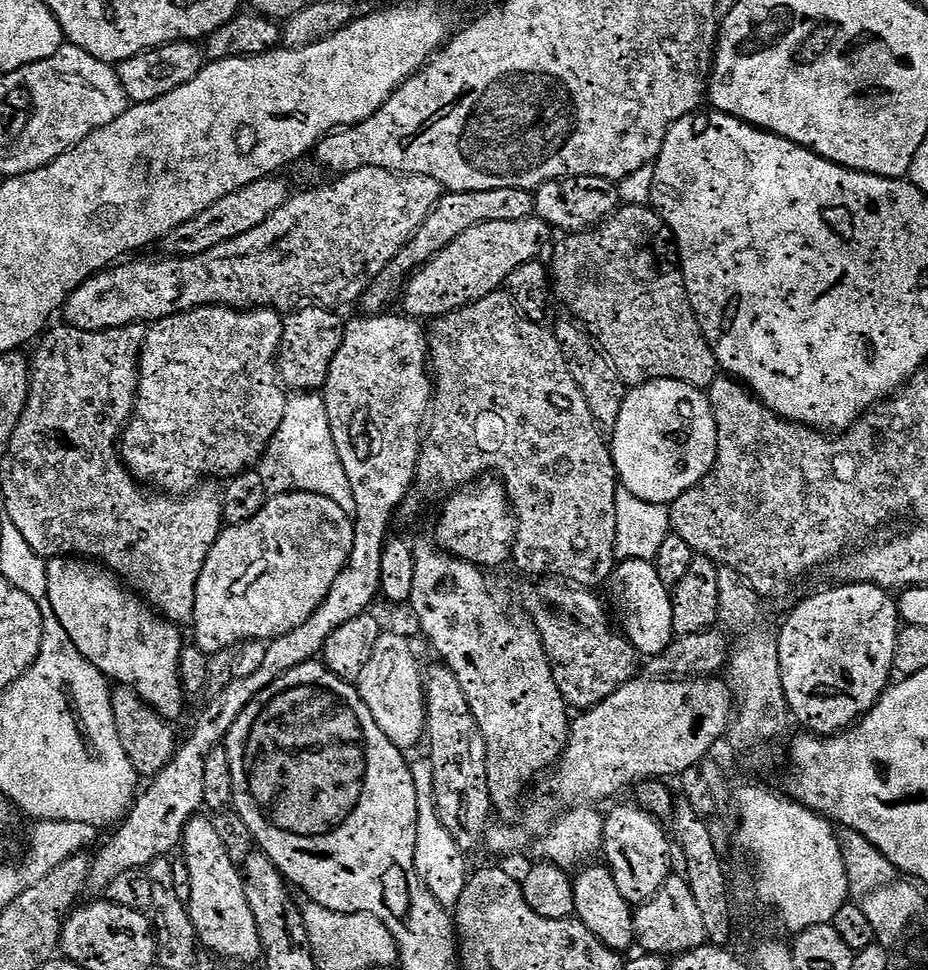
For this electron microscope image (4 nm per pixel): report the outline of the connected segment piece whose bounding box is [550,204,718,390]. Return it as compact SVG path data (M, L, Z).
M632 204L629 208L621 207L611 219L601 223L595 230L580 230L575 234L565 235L568 237L560 245L555 245L556 253L552 256L552 264L550 263L554 292L560 304L568 300L568 304L572 304L572 308L576 308L576 312L580 312L584 320L618 320L618 316L622 318L622 324L626 324L624 328L628 328L628 332L636 336L634 348L614 348L608 358L627 385L648 384L651 380L681 380L695 388L707 390L718 375L716 356L708 345L704 331L700 329L696 312L692 309L684 285L676 238L655 207L647 207L643 208L640 204Z

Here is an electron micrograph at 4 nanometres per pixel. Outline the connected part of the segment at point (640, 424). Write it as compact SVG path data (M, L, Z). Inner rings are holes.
M624 402L617 426L610 432L612 461L616 467L616 474L623 491L644 500L648 504L665 504L670 506L680 497L680 490L682 488L691 493L692 489L697 488L708 477L709 472L713 469L710 466L710 452L706 452L708 456L702 456L702 452L700 452L700 464L698 464L698 452L696 452L696 448L688 448L686 450L686 446L678 446L682 450L674 450L676 448L674 442L672 440L668 440L668 442L664 440L662 430L658 428L660 422L654 422L656 420L654 414L652 414L650 420L644 418L644 416L646 414L644 414L644 406L642 404L638 404L638 402L636 404Z

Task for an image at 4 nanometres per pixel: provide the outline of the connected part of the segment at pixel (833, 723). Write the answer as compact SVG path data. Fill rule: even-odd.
M851 583L806 597L778 631L788 711L804 730L825 738L851 729L880 700L894 676L895 646L902 631L900 609L889 589Z

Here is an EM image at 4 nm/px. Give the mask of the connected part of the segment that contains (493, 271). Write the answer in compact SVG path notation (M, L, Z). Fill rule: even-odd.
M535 214L514 222L480 222L465 227L460 237L446 246L452 268L444 270L434 284L428 284L414 294L402 294L403 311L409 317L431 322L486 298L490 293L503 289L509 274L518 270L518 266L540 260L544 247L553 243L552 236L553 229Z

